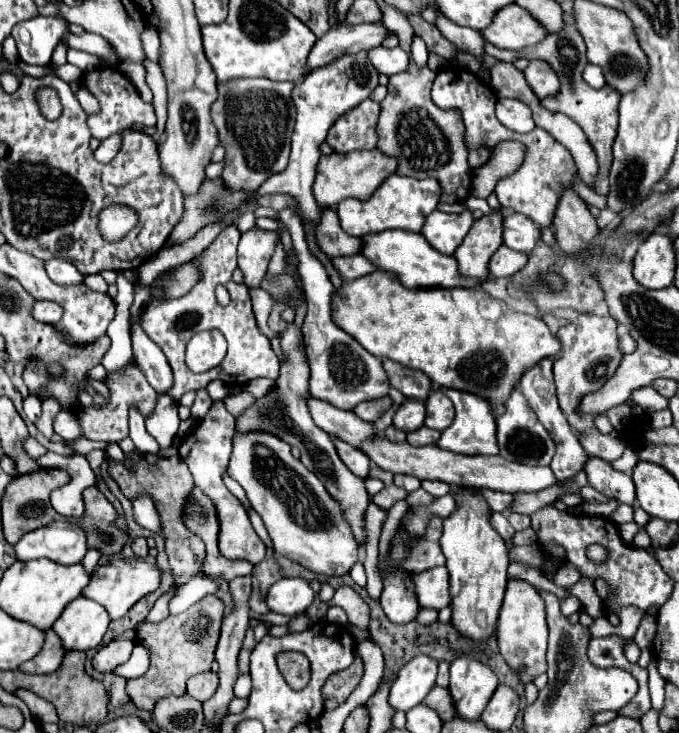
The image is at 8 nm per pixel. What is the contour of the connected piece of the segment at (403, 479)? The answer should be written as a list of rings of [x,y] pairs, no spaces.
[[[395,476],[395,486],[403,488],[407,494],[411,494],[413,490],[417,490],[421,486],[421,482],[413,476]]]

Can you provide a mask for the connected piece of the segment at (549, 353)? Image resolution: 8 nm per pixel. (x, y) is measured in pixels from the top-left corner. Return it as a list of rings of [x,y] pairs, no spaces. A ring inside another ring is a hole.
[[[373,272],[369,276],[363,276],[359,280],[349,280],[349,282],[343,282],[343,288],[333,294],[333,320],[347,332],[351,334],[367,352],[371,352],[373,356],[377,358],[391,358],[407,368],[413,368],[413,370],[421,370],[429,376],[429,380],[437,386],[447,386],[447,388],[455,388],[455,390],[463,390],[463,392],[471,392],[471,394],[477,394],[481,398],[485,398],[489,404],[491,404],[491,412],[493,416],[499,416],[499,412],[503,412],[503,400],[507,400],[507,396],[513,392],[513,388],[519,386],[519,378],[523,376],[523,372],[527,372],[527,368],[535,366],[535,362],[543,360],[543,358],[557,358],[559,356],[559,350],[561,350],[561,344],[559,340],[549,332],[547,324],[535,316],[529,316],[529,314],[519,314],[519,312],[513,312],[507,308],[507,304],[491,298],[487,292],[483,290],[473,290],[473,288],[403,288],[403,284],[399,284],[399,280],[395,280],[395,276],[387,276],[387,272]],[[493,306],[497,308],[497,318],[487,318],[485,312],[487,310],[493,310]]]

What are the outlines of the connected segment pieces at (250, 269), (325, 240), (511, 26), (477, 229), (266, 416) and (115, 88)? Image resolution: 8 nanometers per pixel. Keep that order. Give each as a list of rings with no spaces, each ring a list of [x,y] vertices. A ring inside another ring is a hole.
[[[257,226],[241,234],[237,256],[239,256],[239,270],[245,274],[247,288],[261,286],[261,282],[267,274],[269,260],[279,242],[279,236],[281,236],[279,232],[263,230]]]
[[[327,208],[323,212],[321,222],[317,224],[317,244],[321,246],[321,250],[329,256],[351,256],[351,254],[359,254],[359,248],[363,248],[363,240],[349,236],[347,232],[343,232],[341,224],[339,224],[339,216],[335,210]]]
[[[511,4],[499,10],[491,26],[485,28],[481,34],[485,36],[485,40],[493,42],[499,48],[521,50],[521,48],[539,44],[549,32],[525,8]]]
[[[499,210],[475,220],[463,244],[453,254],[459,262],[459,272],[471,278],[489,274],[489,258],[503,244],[503,214]]]
[[[289,324],[287,330],[281,332],[281,348],[283,348],[283,360],[281,360],[281,368],[279,368],[279,376],[275,380],[275,386],[267,392],[267,396],[255,400],[247,412],[237,416],[237,424],[235,424],[235,432],[253,432],[253,430],[261,430],[261,432],[271,432],[273,436],[283,438],[287,444],[299,448],[301,452],[301,462],[315,472],[315,476],[325,484],[327,492],[331,496],[335,496],[335,500],[341,504],[351,530],[357,538],[359,544],[363,544],[365,540],[365,530],[363,530],[363,514],[369,506],[369,494],[363,486],[363,480],[357,478],[355,474],[347,472],[345,464],[341,462],[341,458],[337,456],[337,450],[333,446],[331,436],[327,436],[321,428],[315,426],[315,422],[311,420],[309,408],[307,408],[307,400],[311,398],[309,394],[309,360],[305,354],[305,344],[303,344],[303,332],[295,326]]]
[[[99,66],[91,72],[85,72],[81,76],[81,84],[83,88],[87,88],[101,104],[101,112],[89,118],[89,126],[91,126],[91,134],[99,140],[105,140],[107,136],[121,132],[125,128],[131,128],[133,124],[145,124],[145,126],[155,126],[157,118],[153,112],[151,104],[145,104],[137,92],[137,88],[129,82],[129,78],[125,74],[121,74],[117,68],[109,68],[109,66]]]

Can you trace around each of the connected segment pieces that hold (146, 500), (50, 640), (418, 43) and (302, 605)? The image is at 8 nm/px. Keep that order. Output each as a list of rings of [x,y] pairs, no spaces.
[[[141,496],[133,500],[133,518],[137,524],[141,524],[147,530],[155,530],[161,534],[161,524],[159,524],[159,514],[155,510],[155,504],[149,496]]]
[[[49,628],[45,644],[43,644],[43,650],[39,652],[39,656],[35,656],[33,660],[21,664],[19,670],[29,672],[29,674],[51,674],[51,672],[55,672],[59,668],[59,664],[63,662],[65,654],[67,654],[67,650],[63,650],[63,642]]]
[[[415,36],[415,38],[413,38],[411,52],[413,52],[413,60],[415,60],[417,68],[427,66],[427,54],[429,54],[429,52],[427,52],[427,46],[425,46],[425,42],[421,40],[421,36]]]
[[[281,578],[271,586],[265,600],[271,612],[301,614],[311,606],[313,598],[315,592],[305,578]]]

